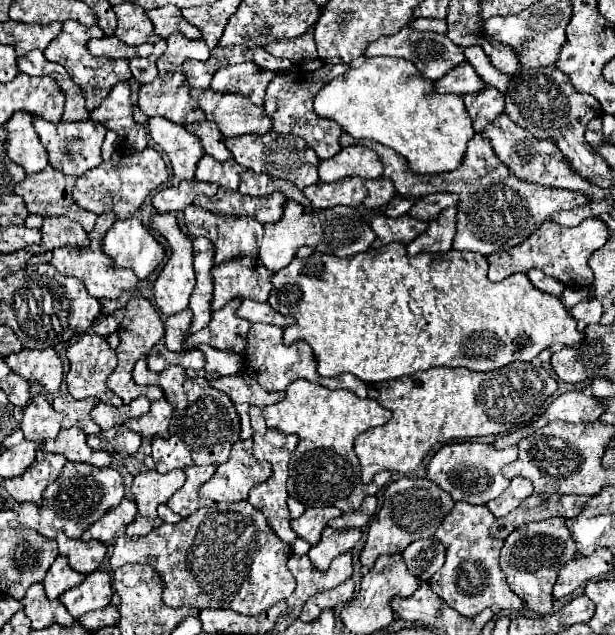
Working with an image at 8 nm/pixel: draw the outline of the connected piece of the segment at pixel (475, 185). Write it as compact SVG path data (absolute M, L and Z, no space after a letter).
M342 132L340 136L340 146L354 146L354 144L364 144L370 150L374 150L384 166L384 178L394 182L394 188L400 196L404 198L422 198L434 192L454 192L460 196L460 202L456 206L458 218L456 218L456 238L454 238L454 248L456 250L470 250L470 252L480 252L484 256L498 252L498 250L508 250L526 238L534 234L534 228L538 228L542 222L550 218L550 214L560 212L560 210L570 210L582 204L588 204L590 200L572 190L562 190L562 188L544 188L538 184L528 184L518 180L514 174L506 176L506 166L498 160L494 154L490 142L482 136L476 134L468 142L466 150L466 160L464 164L454 170L454 172L442 172L442 174L412 174L406 166L406 160L400 154L394 154L394 150L378 144L378 142L356 142L356 138L350 138L350 134Z

